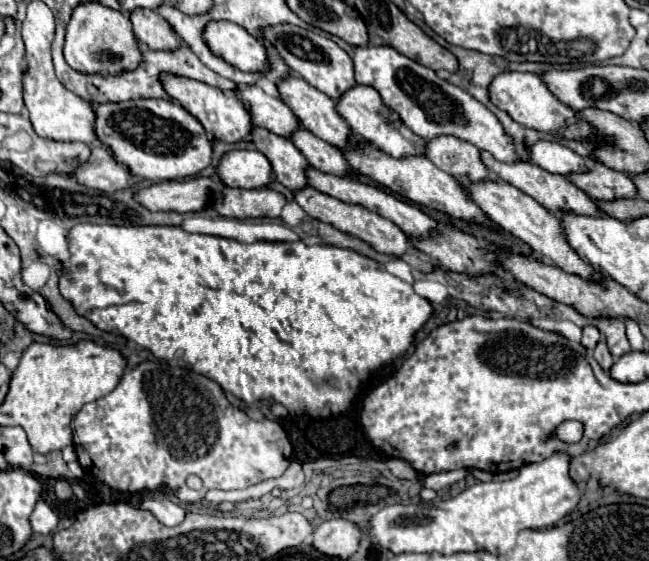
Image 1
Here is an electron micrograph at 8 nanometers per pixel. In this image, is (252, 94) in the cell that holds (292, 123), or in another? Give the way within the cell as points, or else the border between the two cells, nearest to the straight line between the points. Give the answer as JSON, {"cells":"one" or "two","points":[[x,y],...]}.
{"cells":"one","points":[[278,106]]}

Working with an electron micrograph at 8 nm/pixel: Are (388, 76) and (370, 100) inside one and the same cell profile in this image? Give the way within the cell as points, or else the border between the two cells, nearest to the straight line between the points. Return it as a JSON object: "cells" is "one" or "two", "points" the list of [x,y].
{"cells":"two","points":[[357,84],[369,85],[376,89],[384,105],[395,111],[408,129],[411,129],[416,135],[426,140]]}

